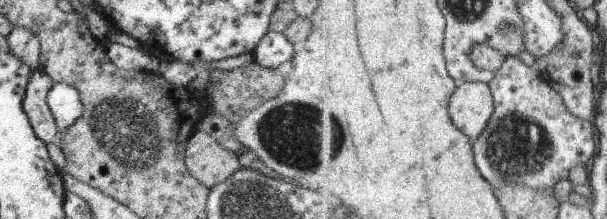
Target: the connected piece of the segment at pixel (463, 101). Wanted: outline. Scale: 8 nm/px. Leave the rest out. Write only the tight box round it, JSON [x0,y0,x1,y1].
[449,83,494,141]

